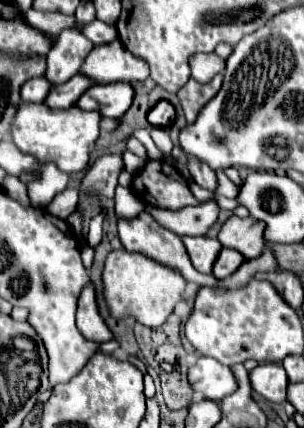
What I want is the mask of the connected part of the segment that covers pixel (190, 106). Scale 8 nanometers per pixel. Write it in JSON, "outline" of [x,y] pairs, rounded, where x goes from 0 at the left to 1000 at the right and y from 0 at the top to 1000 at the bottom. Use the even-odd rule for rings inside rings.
{"outline":[[[711,173],[684,196],[651,196],[645,187],[618,187],[618,196],[605,206],[586,210],[586,234],[599,243],[605,271],[618,280],[618,290],[632,290],[658,262],[658,252],[711,224],[711,215],[730,201],[730,173]]]}

